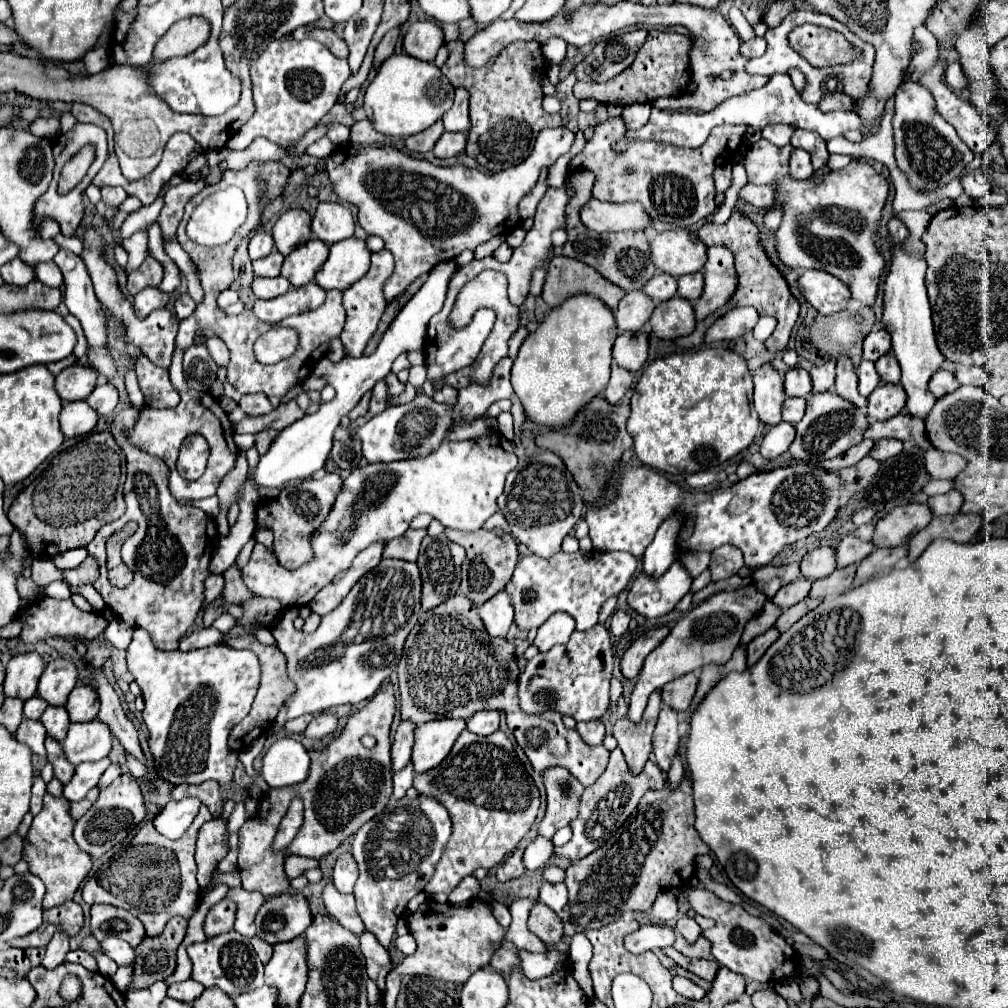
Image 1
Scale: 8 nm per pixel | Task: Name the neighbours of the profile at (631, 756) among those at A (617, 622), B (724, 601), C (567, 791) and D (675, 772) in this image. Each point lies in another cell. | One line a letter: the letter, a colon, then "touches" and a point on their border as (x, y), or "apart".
A: apart
B: touches (643, 710)
C: apart
D: apart

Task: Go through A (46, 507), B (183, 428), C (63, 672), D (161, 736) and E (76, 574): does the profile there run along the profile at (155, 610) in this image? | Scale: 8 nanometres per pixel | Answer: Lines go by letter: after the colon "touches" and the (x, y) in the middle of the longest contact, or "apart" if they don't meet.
A: touches (100, 527)
B: touches (149, 455)
C: apart
D: touches (152, 640)
E: touches (98, 565)

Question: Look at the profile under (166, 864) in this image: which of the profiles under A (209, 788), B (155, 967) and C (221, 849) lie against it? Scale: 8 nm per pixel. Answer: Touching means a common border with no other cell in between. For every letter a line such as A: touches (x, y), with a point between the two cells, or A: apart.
A: touches (208, 808)
B: touches (165, 925)
C: touches (194, 852)

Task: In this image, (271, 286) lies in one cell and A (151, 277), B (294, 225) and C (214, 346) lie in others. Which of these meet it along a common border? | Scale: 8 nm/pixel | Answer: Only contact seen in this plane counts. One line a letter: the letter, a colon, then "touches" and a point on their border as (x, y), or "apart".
A: apart
B: apart
C: apart

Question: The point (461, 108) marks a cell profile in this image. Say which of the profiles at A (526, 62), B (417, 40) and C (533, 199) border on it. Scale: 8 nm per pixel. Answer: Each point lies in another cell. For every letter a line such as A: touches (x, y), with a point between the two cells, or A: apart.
A: touches (468, 106)
B: apart
C: apart

